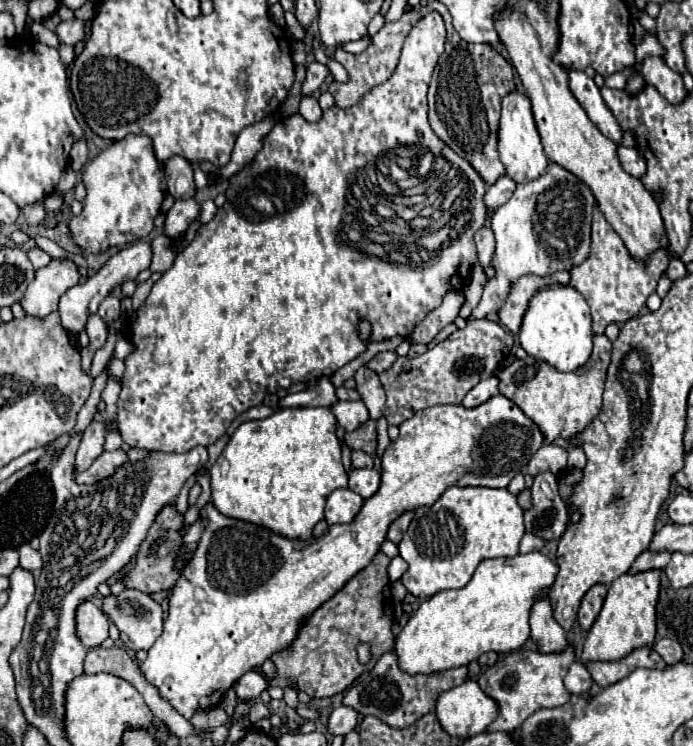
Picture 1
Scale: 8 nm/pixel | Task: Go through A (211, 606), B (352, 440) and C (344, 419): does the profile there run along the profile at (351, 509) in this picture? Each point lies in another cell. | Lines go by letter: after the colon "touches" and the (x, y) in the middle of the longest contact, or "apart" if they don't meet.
A: touches (352, 519)
B: apart
C: apart

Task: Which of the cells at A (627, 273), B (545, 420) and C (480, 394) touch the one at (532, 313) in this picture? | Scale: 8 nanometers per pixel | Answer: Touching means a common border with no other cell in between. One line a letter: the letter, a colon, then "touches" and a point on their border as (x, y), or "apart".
A: touches (586, 302)
B: touches (560, 371)
C: apart

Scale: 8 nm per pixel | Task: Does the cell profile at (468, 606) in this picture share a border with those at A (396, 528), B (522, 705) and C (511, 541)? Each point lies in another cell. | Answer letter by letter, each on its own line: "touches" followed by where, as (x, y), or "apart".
A: apart
B: touches (510, 651)
C: touches (471, 576)

